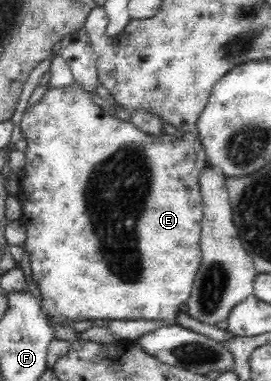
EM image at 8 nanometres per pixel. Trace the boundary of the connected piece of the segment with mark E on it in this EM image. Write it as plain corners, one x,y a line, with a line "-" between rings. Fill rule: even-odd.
76,83
50,88
38,104
30,105
20,120
20,132
26,146
23,153
26,166
18,174
18,191
16,197
23,206
21,221
25,230
25,251
30,258
31,278
40,292
41,313
54,331
55,326
67,326
70,322
80,320
162,320
167,325
176,324
176,315
193,285
197,270
201,265
201,224
203,220
202,193
199,190
200,174
206,168
207,154
192,133
182,131
182,137
171,135
150,135
142,132
132,122
112,117
107,110
101,110
93,98
81,90

